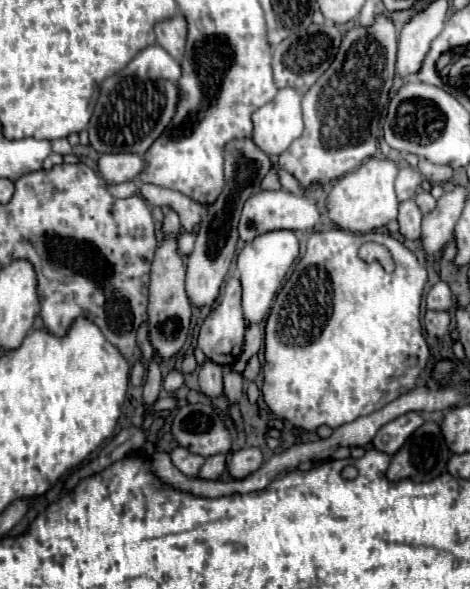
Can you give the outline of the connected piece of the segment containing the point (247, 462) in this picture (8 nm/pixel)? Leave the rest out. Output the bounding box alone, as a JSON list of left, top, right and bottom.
[228,448,264,480]

